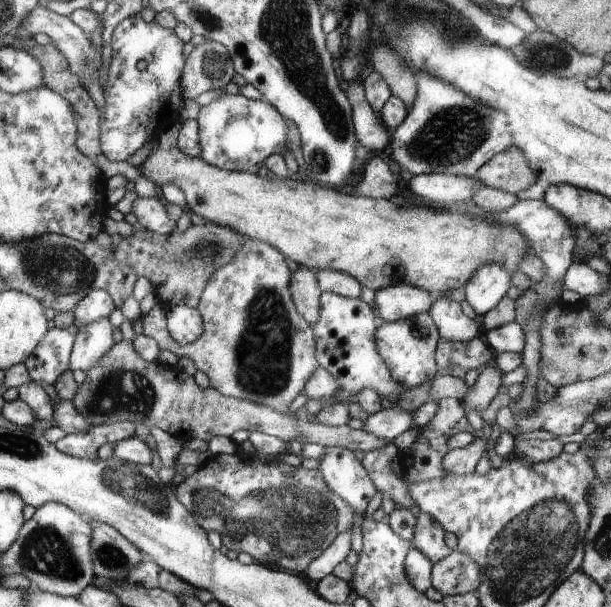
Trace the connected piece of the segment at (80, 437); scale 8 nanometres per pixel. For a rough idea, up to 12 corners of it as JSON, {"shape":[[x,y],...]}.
{"shape":[[135,423],[89,426],[54,444],[70,456],[99,458],[105,443],[135,436]]}

